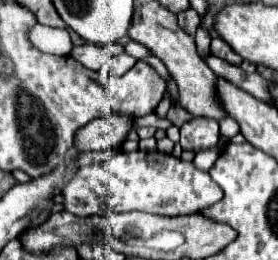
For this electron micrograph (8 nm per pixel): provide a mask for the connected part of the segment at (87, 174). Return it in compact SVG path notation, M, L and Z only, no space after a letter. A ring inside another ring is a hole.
M130 152L116 154L106 162L82 166L74 178L64 186L64 210L74 216L118 214L140 210L160 216L184 216L212 206L222 198L222 190L208 172L200 172L192 162L184 162L162 152Z

